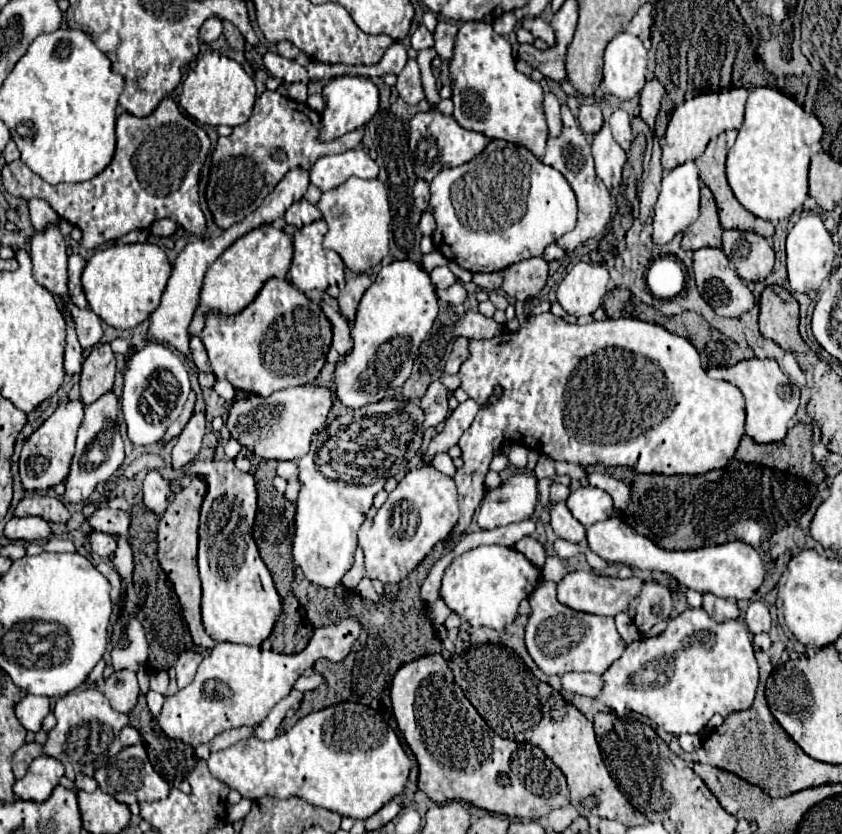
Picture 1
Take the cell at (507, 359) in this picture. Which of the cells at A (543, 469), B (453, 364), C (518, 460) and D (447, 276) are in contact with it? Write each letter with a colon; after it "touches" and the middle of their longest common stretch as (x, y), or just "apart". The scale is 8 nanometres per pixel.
A: touches (548, 456)
B: touches (466, 358)
C: touches (522, 445)
D: apart

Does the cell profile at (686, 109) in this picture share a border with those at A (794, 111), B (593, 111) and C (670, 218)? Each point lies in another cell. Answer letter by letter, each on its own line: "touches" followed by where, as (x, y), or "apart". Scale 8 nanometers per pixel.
A: touches (744, 111)
B: apart
C: touches (679, 165)

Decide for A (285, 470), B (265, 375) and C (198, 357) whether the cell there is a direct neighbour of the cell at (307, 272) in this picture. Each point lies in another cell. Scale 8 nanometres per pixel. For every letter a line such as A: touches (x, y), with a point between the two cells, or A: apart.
A: apart
B: touches (295, 286)
C: apart

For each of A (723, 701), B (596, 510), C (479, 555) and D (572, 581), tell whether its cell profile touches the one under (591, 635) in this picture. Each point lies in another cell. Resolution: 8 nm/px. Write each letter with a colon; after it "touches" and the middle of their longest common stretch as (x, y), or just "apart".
A: touches (614, 660)
B: apart
C: touches (535, 587)
D: touches (578, 610)

